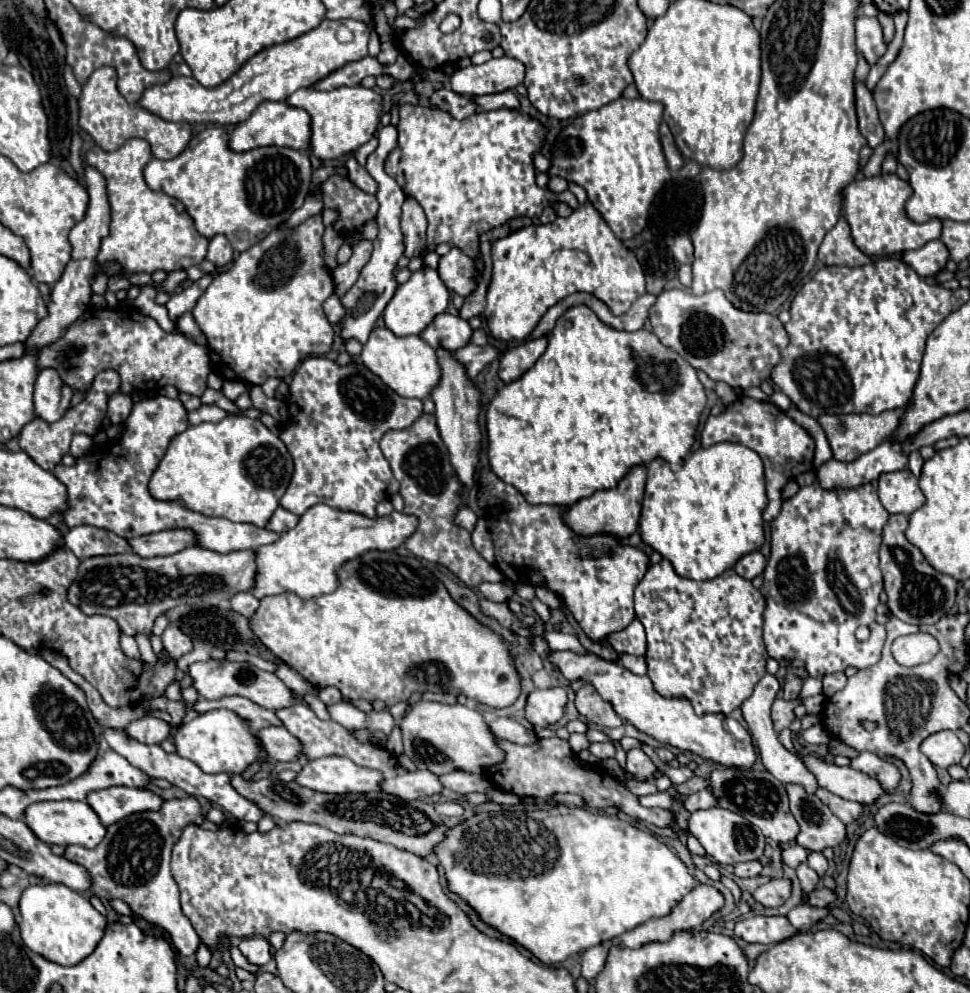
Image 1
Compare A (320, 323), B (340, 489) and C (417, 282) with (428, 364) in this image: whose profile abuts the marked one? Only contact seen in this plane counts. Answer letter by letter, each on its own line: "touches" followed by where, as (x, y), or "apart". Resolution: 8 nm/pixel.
A: apart
B: touches (385, 382)
C: touches (400, 336)

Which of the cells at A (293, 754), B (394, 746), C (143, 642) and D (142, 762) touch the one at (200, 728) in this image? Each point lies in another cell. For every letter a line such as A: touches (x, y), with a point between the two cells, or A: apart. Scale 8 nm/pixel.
A: touches (263, 744)
B: apart
C: apart
D: touches (199, 766)

